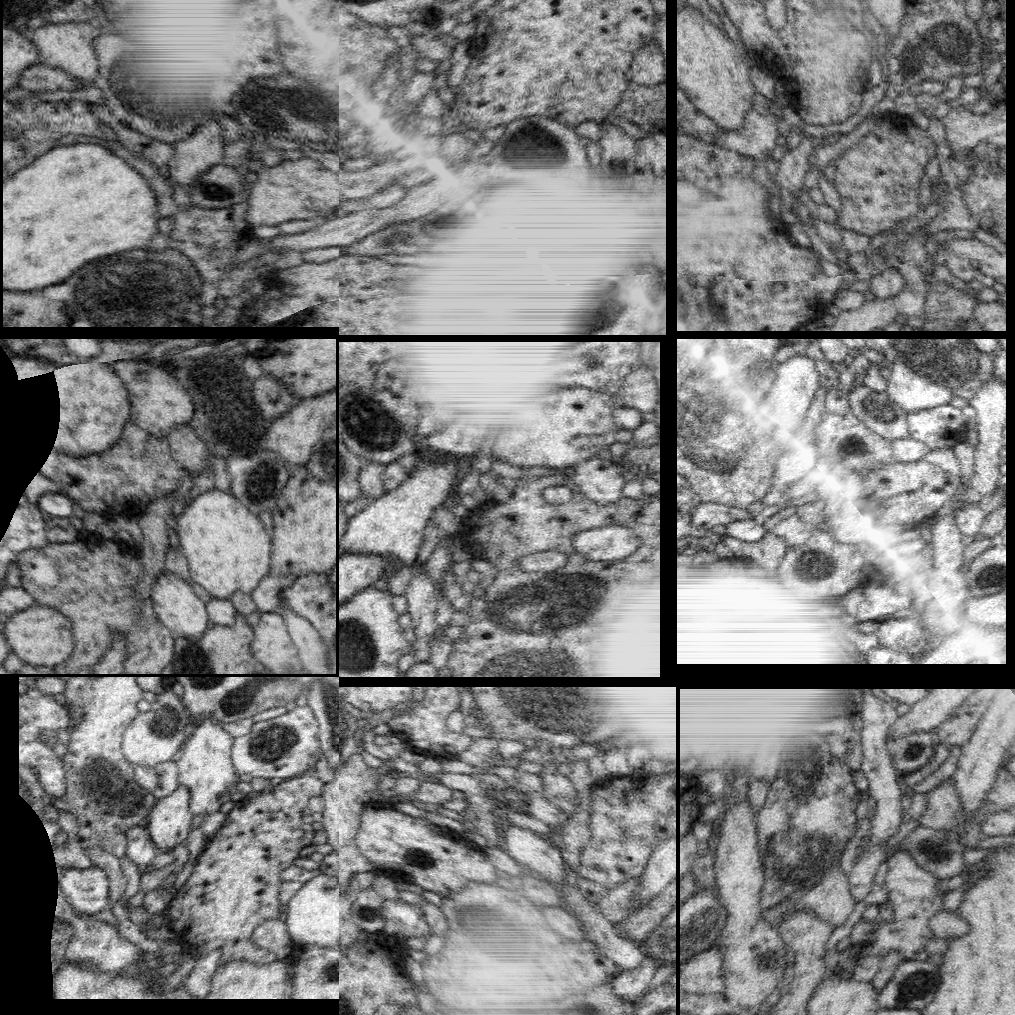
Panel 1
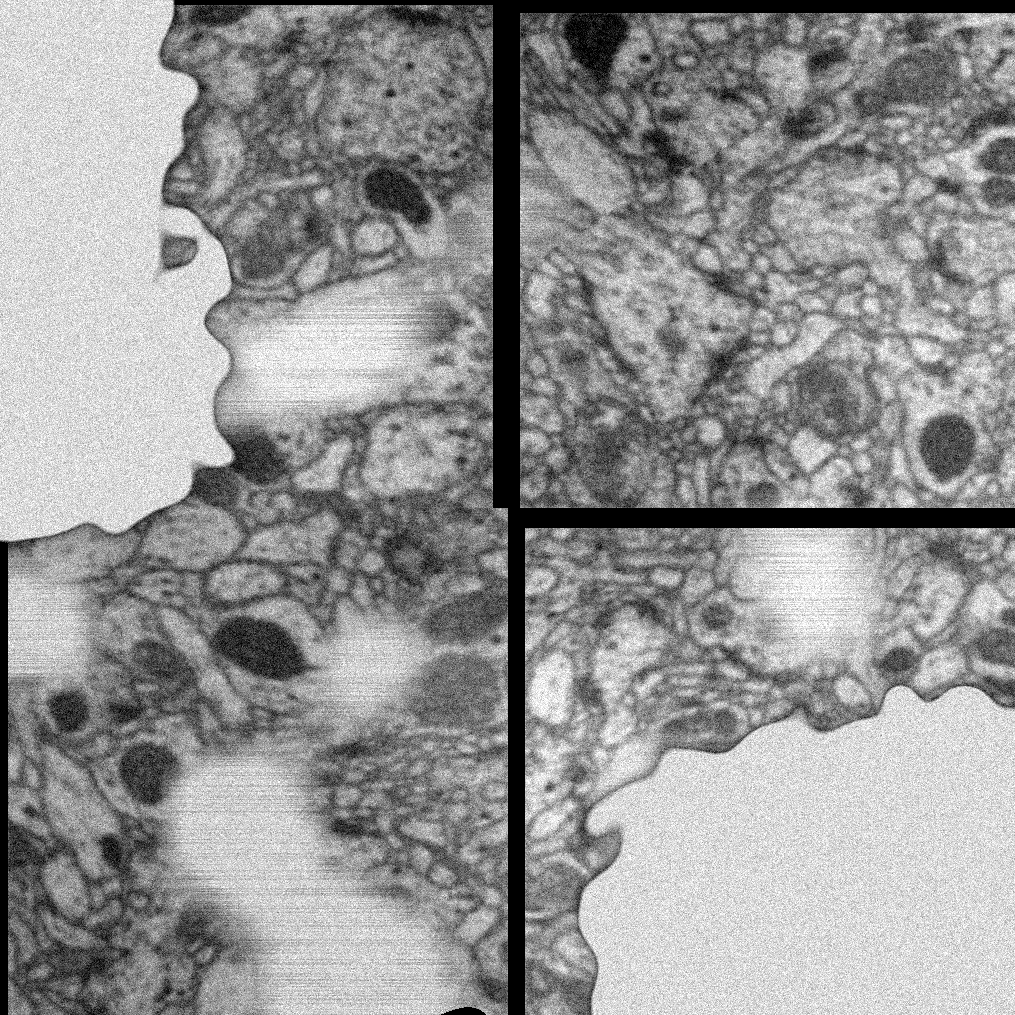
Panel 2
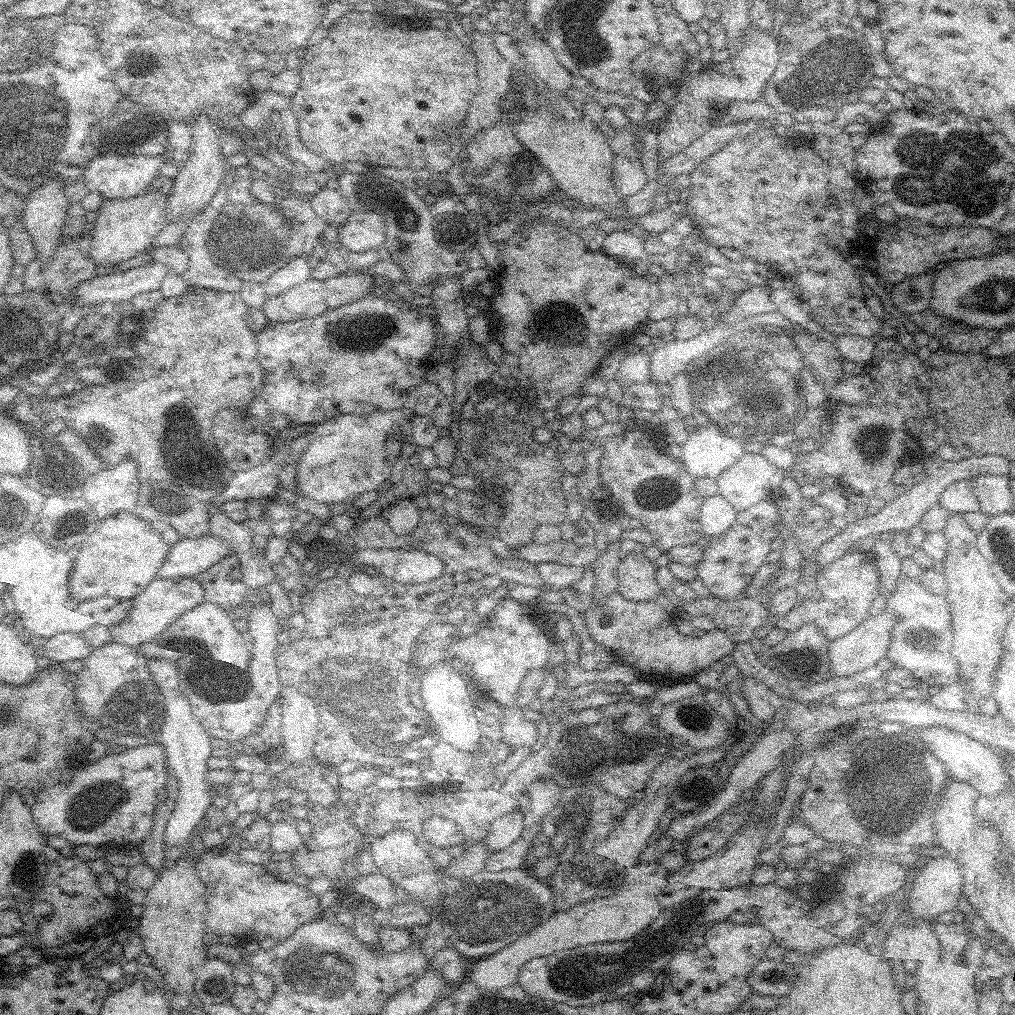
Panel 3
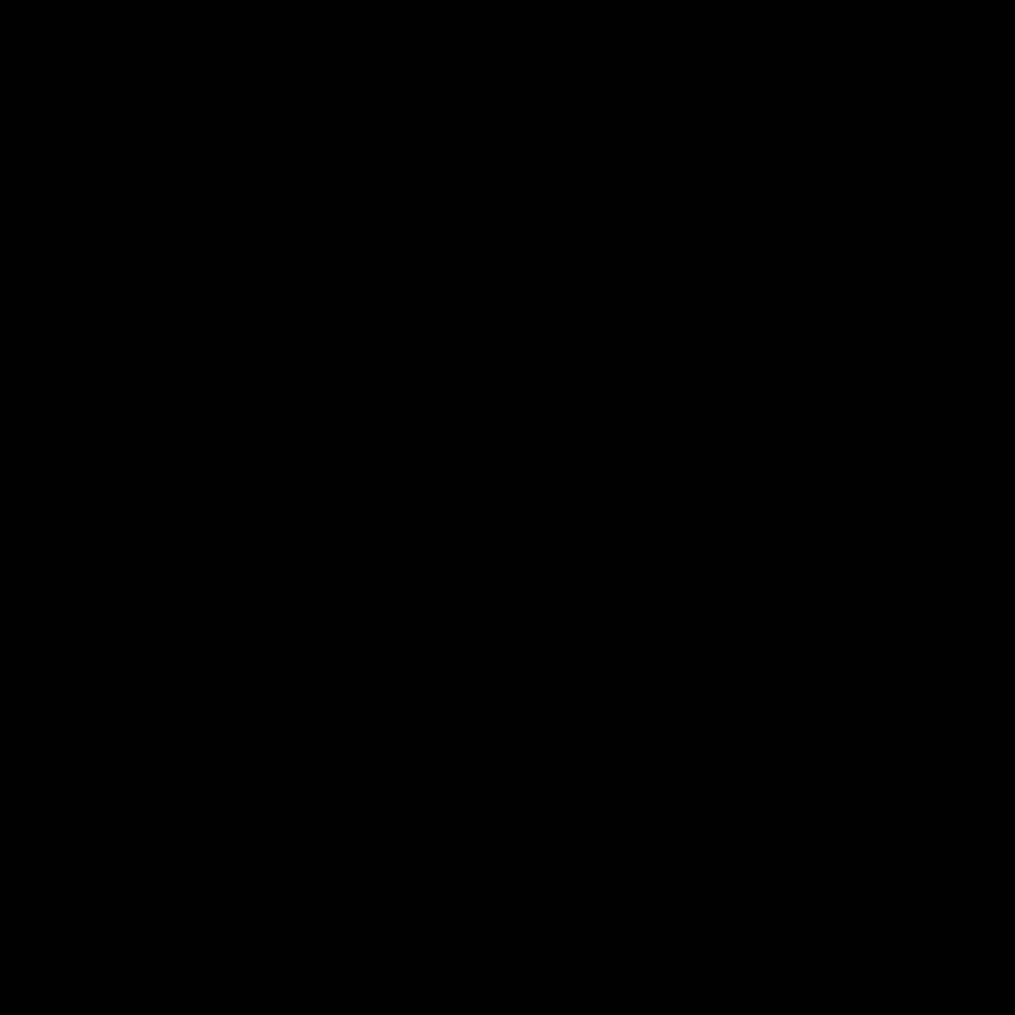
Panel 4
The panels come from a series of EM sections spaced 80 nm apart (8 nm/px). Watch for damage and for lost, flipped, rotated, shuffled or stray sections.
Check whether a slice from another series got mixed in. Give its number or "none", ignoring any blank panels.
none

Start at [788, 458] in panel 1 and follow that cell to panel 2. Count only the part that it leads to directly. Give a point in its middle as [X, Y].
[711, 432]

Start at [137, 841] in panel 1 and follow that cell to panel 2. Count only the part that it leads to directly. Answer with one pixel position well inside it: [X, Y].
[71, 936]

